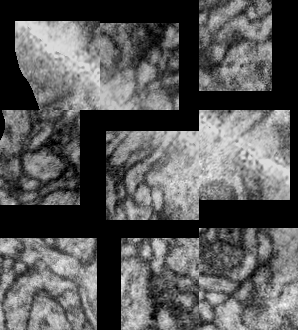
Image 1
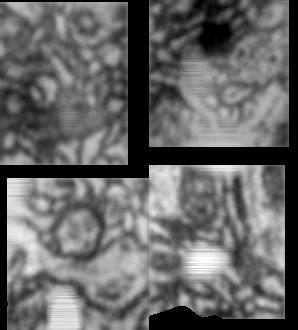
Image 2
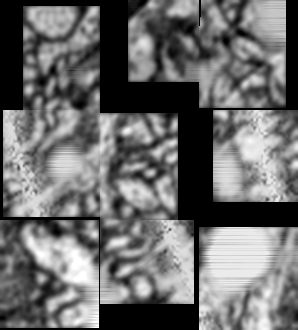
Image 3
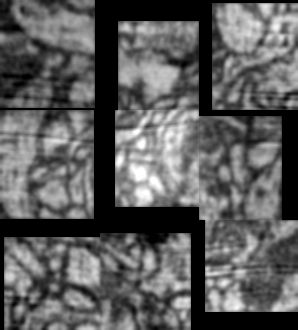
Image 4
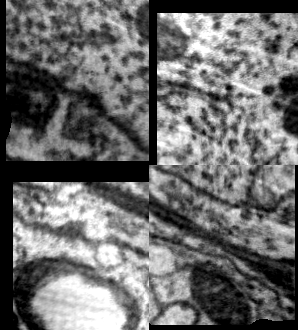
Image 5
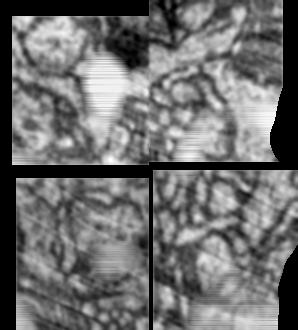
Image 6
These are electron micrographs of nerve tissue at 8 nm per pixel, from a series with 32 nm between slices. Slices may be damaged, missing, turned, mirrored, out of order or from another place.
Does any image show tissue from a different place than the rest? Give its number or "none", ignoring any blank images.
5

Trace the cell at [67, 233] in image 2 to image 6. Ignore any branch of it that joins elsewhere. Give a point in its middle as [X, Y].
[213, 261]

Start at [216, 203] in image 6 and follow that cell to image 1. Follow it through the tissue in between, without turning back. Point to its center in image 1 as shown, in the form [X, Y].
[40, 163]

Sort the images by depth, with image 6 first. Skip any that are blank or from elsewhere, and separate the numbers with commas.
6, 4, 3, 1, 2

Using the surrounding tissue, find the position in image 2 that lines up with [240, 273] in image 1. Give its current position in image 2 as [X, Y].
[215, 224]

